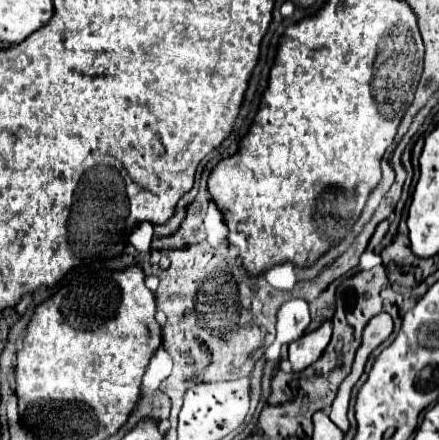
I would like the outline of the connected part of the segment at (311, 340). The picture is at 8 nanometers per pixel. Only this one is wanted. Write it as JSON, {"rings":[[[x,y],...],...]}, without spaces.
{"rings":[[[327,319],[321,327],[317,327],[309,335],[303,335],[301,339],[293,341],[289,345],[289,361],[293,371],[303,371],[311,363],[315,363],[329,345],[329,339],[331,339],[331,321]]]}

